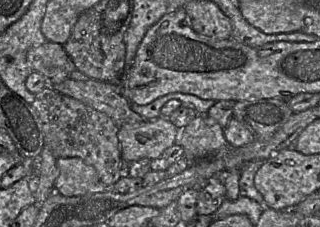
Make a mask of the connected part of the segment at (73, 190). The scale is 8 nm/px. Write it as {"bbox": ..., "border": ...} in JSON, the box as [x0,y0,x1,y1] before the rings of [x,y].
{"bbox":[54,157,107,196],"border":[[[78,157],[58,158],[59,175],[54,189],[64,196],[78,196],[107,189],[96,169]]]}

